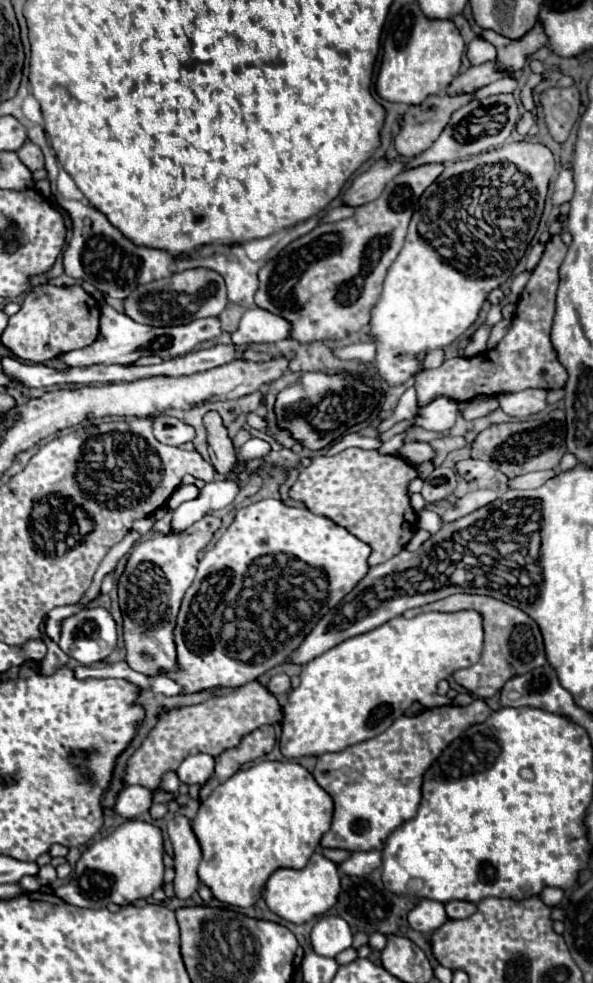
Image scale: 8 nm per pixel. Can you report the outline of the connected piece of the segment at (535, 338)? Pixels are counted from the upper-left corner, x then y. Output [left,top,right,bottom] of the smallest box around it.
[414,235,568,407]

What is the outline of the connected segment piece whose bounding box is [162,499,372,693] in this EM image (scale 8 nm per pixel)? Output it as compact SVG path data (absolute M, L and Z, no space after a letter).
M262 499L262 501L256 501L256 503L248 505L248 507L238 509L232 525L228 527L228 531L216 541L214 549L204 553L204 557L198 563L196 577L194 577L192 585L188 587L188 591L186 591L186 595L182 599L182 605L180 605L180 611L178 611L178 617L176 617L176 627L174 627L176 667L178 669L176 671L166 671L162 675L174 679L182 687L182 693L200 693L200 691L208 691L212 687L222 687L222 689L240 687L240 685L246 685L248 681L258 679L268 669L284 663L286 657L304 641L304 635L308 635L308 631L312 631L312 627L336 603L340 603L356 587L356 583L368 573L368 557L370 557L370 553L372 553L370 545L366 545L364 541L354 537L344 527L336 525L332 519L328 519L324 515L314 515L306 507L288 507L282 501L278 501L278 499Z

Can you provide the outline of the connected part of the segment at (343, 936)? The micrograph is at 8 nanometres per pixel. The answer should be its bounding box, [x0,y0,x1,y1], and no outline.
[310,915,352,957]

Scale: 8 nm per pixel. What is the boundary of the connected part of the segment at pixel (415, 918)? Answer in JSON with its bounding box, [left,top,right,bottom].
[408,899,448,935]

